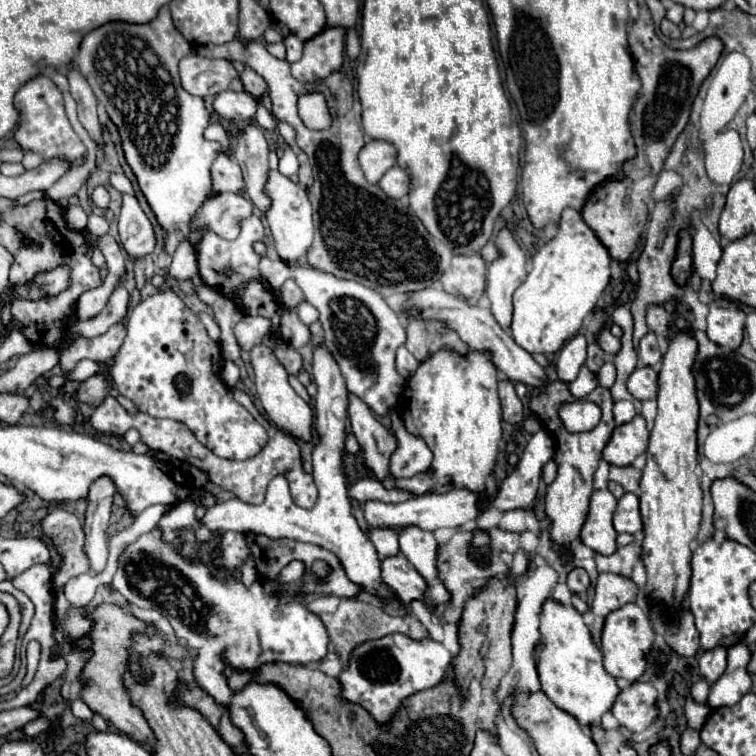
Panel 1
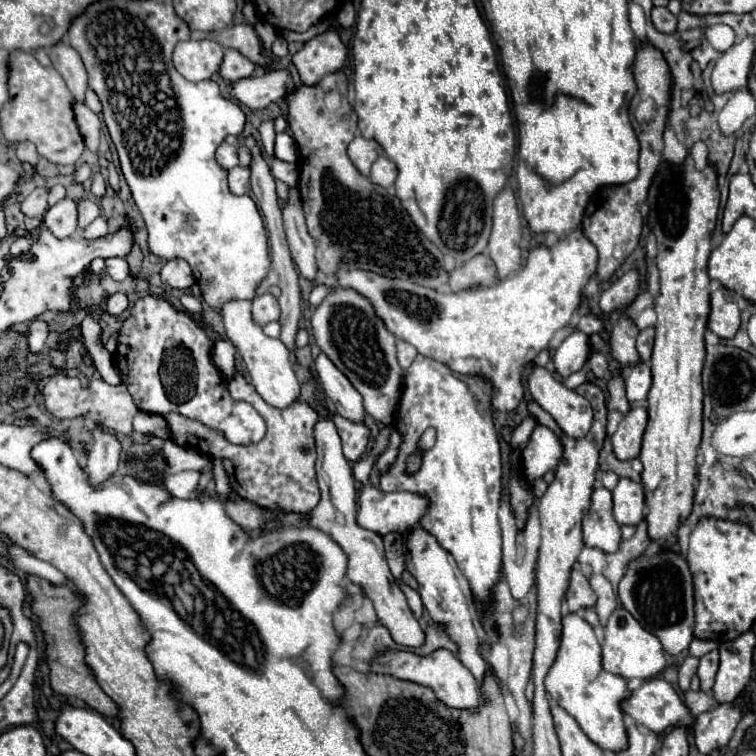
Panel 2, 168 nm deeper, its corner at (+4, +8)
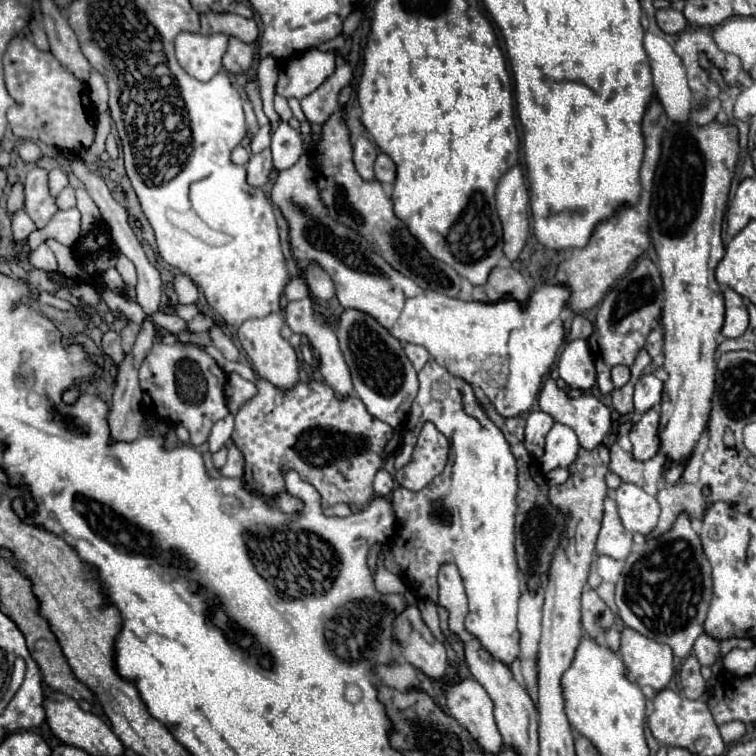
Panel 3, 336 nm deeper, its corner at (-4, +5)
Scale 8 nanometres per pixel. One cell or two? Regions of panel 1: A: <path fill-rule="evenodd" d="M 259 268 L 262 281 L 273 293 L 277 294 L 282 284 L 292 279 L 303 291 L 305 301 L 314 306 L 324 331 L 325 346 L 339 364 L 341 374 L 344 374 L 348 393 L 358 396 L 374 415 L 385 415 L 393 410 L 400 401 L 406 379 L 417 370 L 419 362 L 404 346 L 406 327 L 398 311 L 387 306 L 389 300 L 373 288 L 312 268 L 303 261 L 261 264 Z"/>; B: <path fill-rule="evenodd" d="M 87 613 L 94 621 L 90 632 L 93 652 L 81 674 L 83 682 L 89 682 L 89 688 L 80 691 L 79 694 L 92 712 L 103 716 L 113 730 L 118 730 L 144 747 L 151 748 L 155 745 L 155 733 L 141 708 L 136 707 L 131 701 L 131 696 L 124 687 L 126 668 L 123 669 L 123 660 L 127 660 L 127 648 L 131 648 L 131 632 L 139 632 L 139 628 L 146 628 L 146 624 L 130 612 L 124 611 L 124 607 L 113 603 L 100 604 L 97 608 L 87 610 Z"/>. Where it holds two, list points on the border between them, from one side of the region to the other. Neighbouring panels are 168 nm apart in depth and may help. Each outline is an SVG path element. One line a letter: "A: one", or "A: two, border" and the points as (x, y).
A: two, border (403, 345), (395, 351), (394, 366), (396, 371), (405, 379)
B: one

